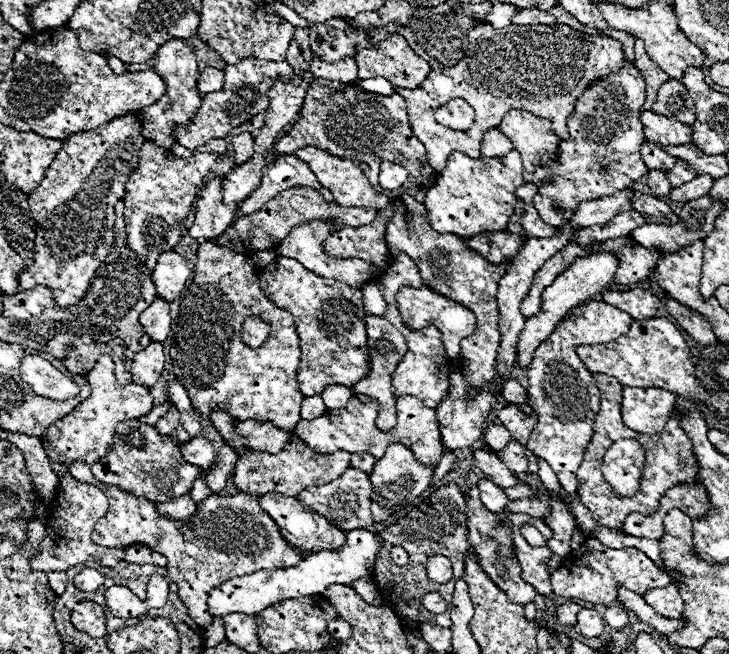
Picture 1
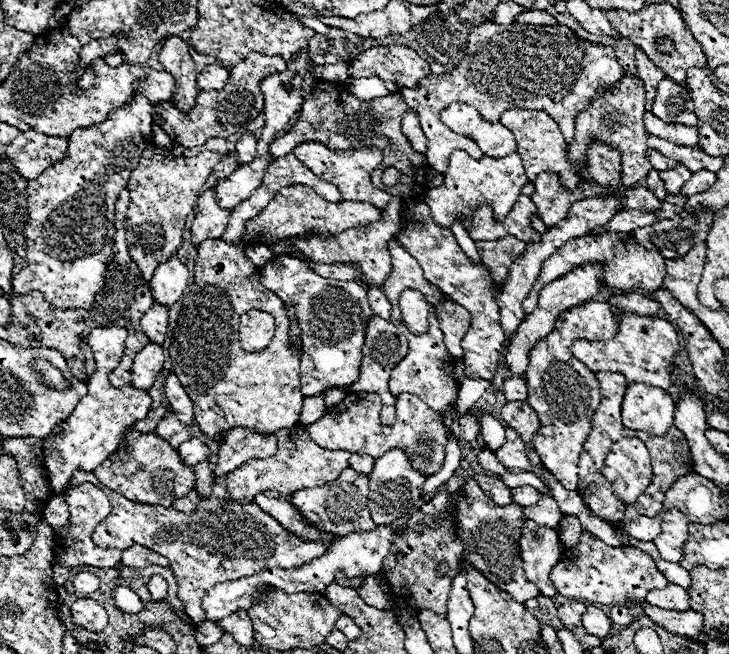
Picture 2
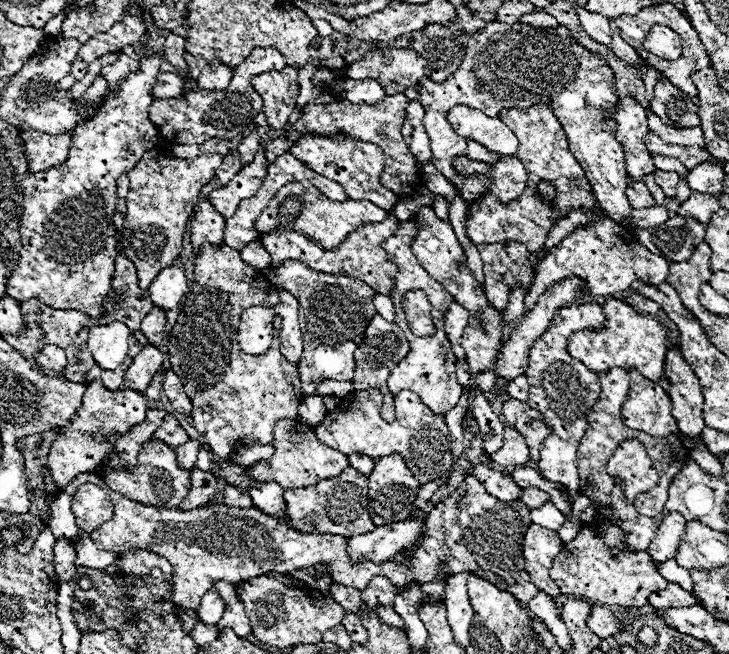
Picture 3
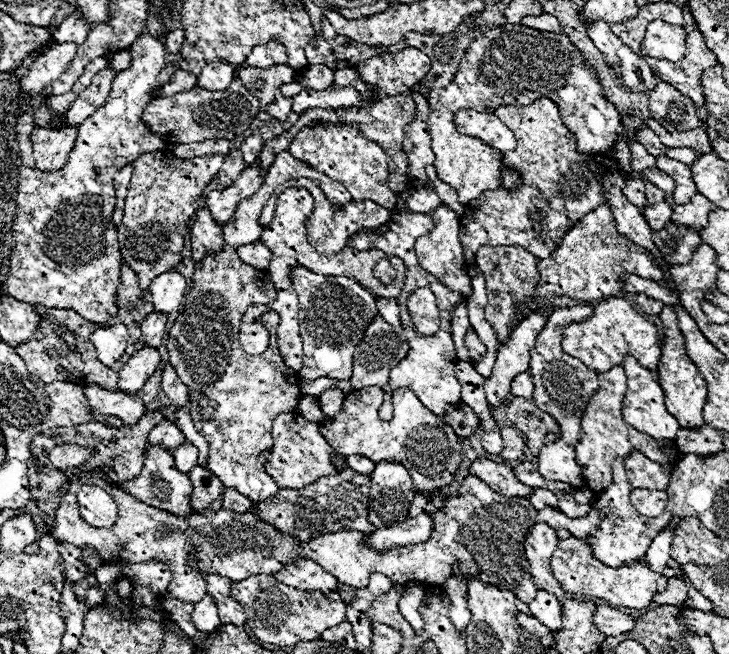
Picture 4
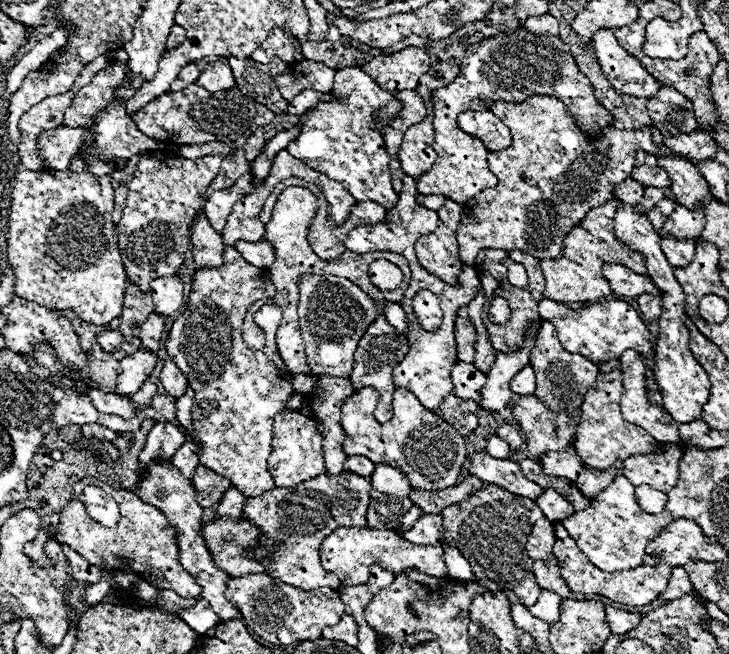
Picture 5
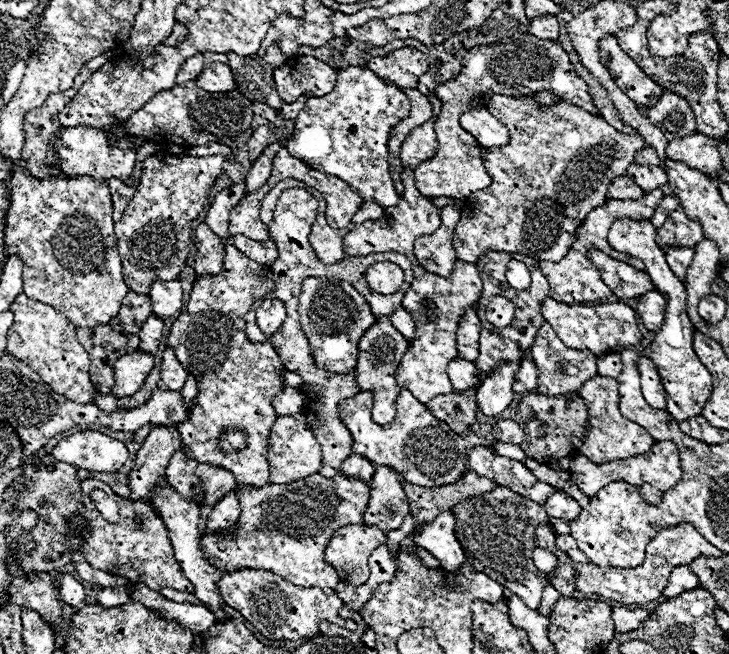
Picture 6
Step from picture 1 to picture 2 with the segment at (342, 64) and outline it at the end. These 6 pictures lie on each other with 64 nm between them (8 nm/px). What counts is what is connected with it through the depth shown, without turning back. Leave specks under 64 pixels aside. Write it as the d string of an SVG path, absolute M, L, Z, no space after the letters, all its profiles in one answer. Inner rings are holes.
M336 64L336 66L314 66L316 76L332 82L344 82L348 76L348 64Z

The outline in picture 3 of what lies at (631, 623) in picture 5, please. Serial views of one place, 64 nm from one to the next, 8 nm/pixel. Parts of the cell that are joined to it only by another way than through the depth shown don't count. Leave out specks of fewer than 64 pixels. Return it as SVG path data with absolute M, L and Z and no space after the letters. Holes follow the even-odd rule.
M592 606L588 626L600 638L608 638L624 630L624 624L608 606Z

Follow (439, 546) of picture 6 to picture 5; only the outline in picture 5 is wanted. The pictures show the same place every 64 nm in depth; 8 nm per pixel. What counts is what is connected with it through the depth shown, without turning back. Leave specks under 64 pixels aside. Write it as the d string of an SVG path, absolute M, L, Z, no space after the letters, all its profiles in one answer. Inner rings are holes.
M440 514L420 516L420 520L414 524L414 528L406 530L402 534L402 538L412 542L412 544L422 544L422 546L438 544L440 534L442 534L442 522L444 522L444 518ZM444 544L444 560L448 566L448 574L456 580L472 580L472 568L466 562L466 558L458 552L458 548L452 548L452 544Z

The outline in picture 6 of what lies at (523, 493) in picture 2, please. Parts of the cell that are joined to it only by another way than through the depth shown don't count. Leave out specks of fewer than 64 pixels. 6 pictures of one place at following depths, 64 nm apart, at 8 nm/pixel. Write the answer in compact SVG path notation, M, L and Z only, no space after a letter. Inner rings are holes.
M554 492L544 504L544 510L548 512L550 518L564 518L564 520L576 520L582 512L582 508L578 506L578 502L568 496L566 492Z

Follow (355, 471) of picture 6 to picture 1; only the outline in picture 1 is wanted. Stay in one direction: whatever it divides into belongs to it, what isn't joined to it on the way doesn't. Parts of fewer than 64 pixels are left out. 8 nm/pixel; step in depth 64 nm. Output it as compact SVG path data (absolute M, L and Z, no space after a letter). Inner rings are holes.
M366 452L352 454L352 458L350 458L350 466L352 466L352 468L356 468L356 470L362 470L362 472L366 472L366 474L370 474L370 472L372 472L374 462L376 462L376 458L374 458L374 456L370 456L370 454L366 454Z

